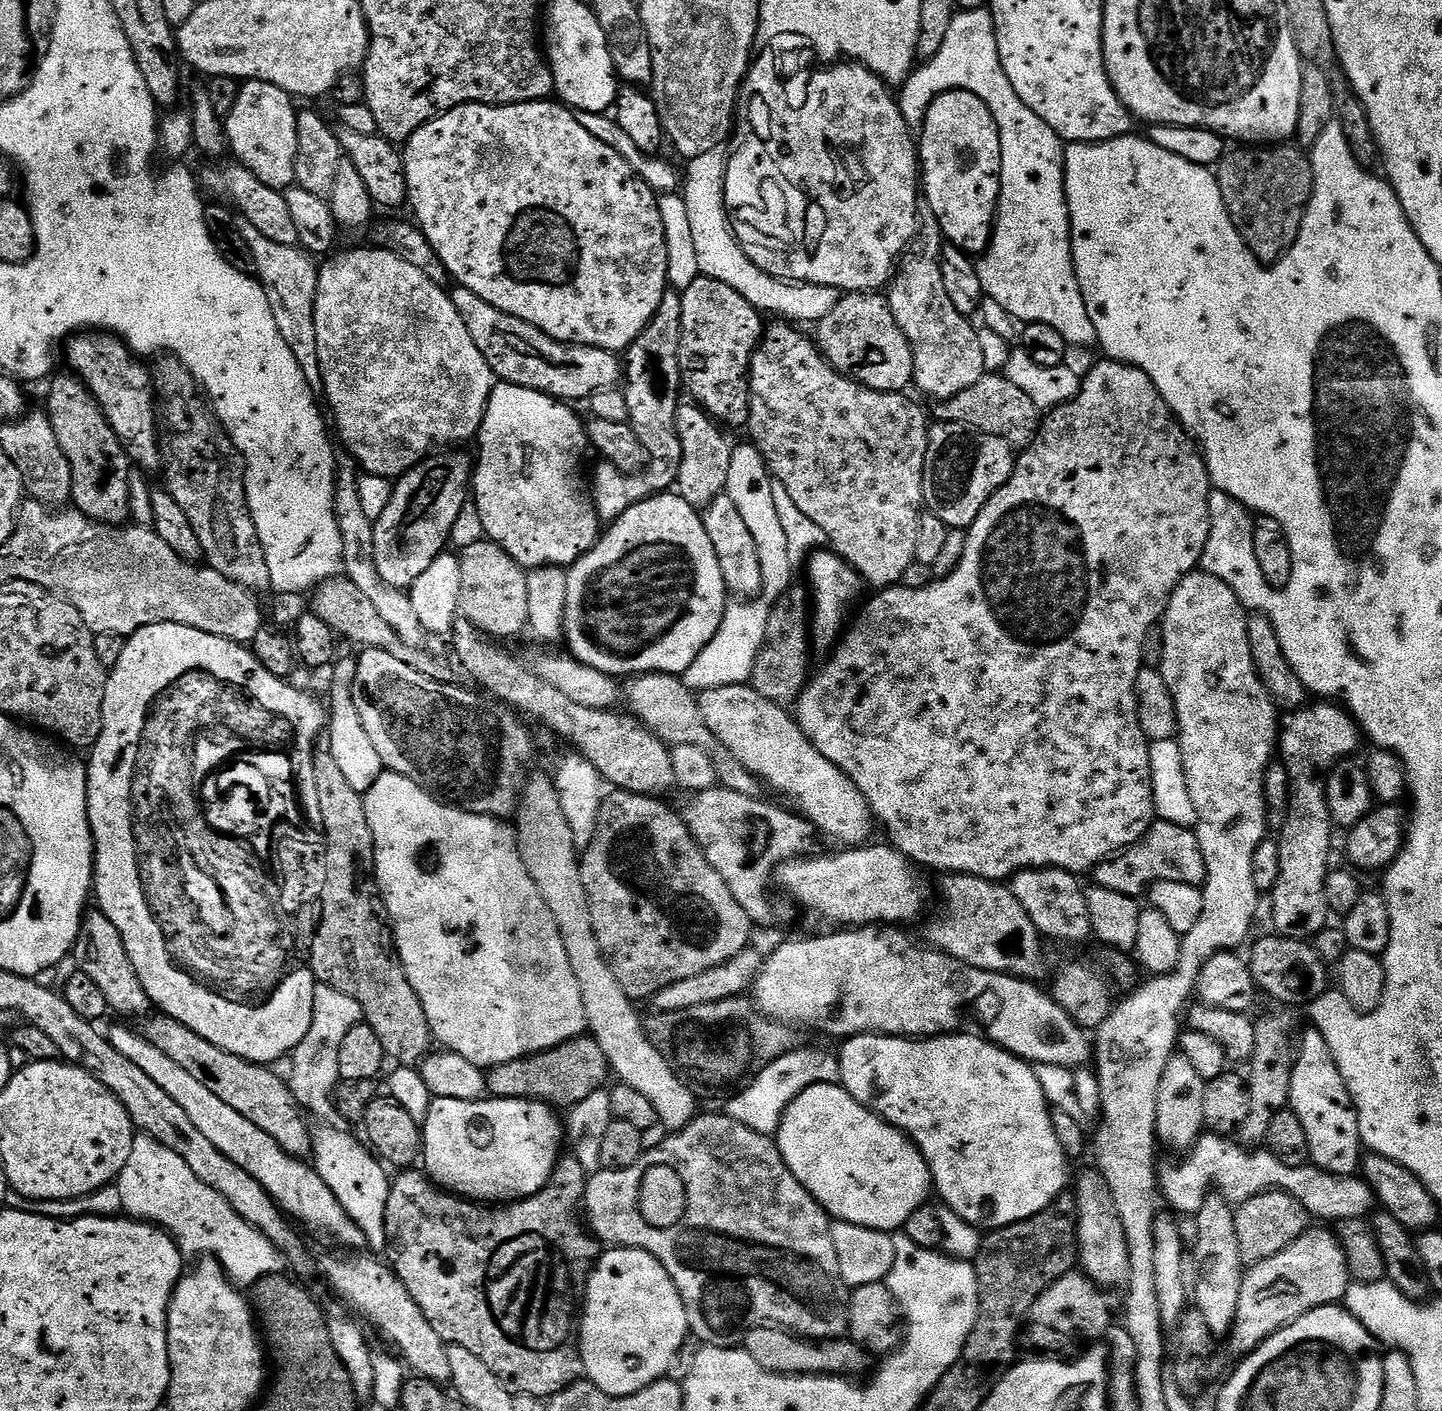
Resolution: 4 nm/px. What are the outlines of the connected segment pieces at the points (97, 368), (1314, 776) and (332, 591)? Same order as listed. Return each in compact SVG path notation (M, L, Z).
M76 334L67 341L66 347L68 364L72 367L69 369L84 381L98 402L114 434L124 445L129 461L133 465L141 464L148 472L156 472L159 468L161 471L162 440L156 437L158 400L154 395L151 371L140 365L143 363L125 341L112 334Z
M1316 702L1313 708L1297 708L1280 721L1278 756L1292 782L1290 814L1286 818L1286 826L1278 832L1282 870L1270 893L1272 920L1276 923L1275 931L1281 936L1308 940L1317 936L1329 923L1326 880L1330 871L1328 855L1332 852L1334 825L1328 805L1328 773L1335 764L1353 755L1352 748L1358 747L1360 740L1360 725L1351 711L1336 702Z
M341 574L322 582L312 589L310 599L310 612L326 622L341 641L349 640L352 644L360 644L361 649L381 648L386 650L386 654L394 654L394 658L406 662L406 666L418 670L418 674L426 674L426 678L436 680L440 684L453 683L451 670L442 661L435 660L430 653L423 652L423 647L407 644L402 638L398 638L394 626L382 619L382 614L378 614L374 602L370 602L370 598L366 598L366 594L362 594L362 590L358 590L358 586L354 586L354 582L350 582L347 576Z

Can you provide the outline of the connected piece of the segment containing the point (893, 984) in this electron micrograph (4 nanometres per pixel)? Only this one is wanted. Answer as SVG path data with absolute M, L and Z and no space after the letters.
M864 926L859 930L836 930L833 936L812 936L809 940L788 940L785 944L780 944L776 949L772 952L772 957L768 956L767 959L763 961L763 967L760 970L760 974L755 980L754 983L754 993L756 992L756 996L754 995L754 1003L757 1008L760 1009L761 1012L764 1013L765 1016L769 1016L772 1020L779 1020L782 1024L787 1024L789 1026L801 1026L800 1024L805 1024L808 1028L813 1028L816 1032L825 1032L828 1036L840 1036L839 1038L851 1038L853 1036L867 1036L869 1034L879 1034L881 1036L899 1036L901 1038L931 1038L934 1036L943 1036L945 1034L963 1034L965 1036L983 1036L984 1039L989 1040L991 1044L996 1044L1000 1048L1004 1048L1010 1055L1016 1056L1019 1060L1026 1060L1029 1064L1035 1066L1037 1064L1049 1064L1050 1066L1062 1066L1063 1068L1071 1068L1073 1070L1077 1068L1083 1068L1085 1065L1089 1063L1093 1059L1094 1056L1094 1048L1090 1043L1090 1036L1085 1029L1078 1027L1078 1025L1074 1022L1074 1018L1070 1018L1070 1014L1066 1014L1066 1010L1062 1010L1062 1006L1058 1006L1058 1002L1054 1002L1052 1000L1051 995L1047 991L1044 992L1039 983L1030 981L1030 980L1022 980L1018 976L1008 976L1004 972L987 972L986 970L978 970L974 966L966 966L966 962L958 962L954 958L950 958L945 954L945 952L937 952L935 948L931 946L925 946L923 943L915 944L914 941L911 940L910 937L907 936L907 931L901 930L896 926L888 926L883 930L877 930L872 926Z

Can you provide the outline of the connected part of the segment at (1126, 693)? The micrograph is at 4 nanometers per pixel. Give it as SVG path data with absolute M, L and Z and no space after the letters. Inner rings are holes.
M1100 358L1100 361L1088 373L1083 373L1079 394L1047 413L1036 439L1016 456L1016 464L1012 467L1010 478L993 494L990 502L986 502L986 506L982 506L976 521L966 529L966 550L962 554L962 562L958 562L956 569L944 580L935 579L924 589L893 586L875 593L876 597L865 606L864 613L857 618L856 625L849 630L848 637L846 637L846 632L843 639L839 641L838 647L831 653L831 655L833 654L832 661L817 676L815 673L808 680L807 687L794 705L794 719L810 743L826 759L834 762L834 766L838 766L838 770L845 772L860 787L862 794L868 800L868 805L872 807L873 817L879 823L880 820L884 823L891 847L897 848L913 864L923 866L925 869L937 868L940 874L977 876L978 878L1004 882L1015 876L1016 873L1024 871L1025 868L1061 868L1073 874L1091 873L1101 862L1123 852L1125 848L1131 848L1133 844L1137 844L1146 835L1148 827L1154 823L1154 798L1152 797L1152 771L1150 770L1150 754L1148 753L1150 742L1144 737L1144 731L1138 718L1136 683L1138 682L1138 674L1144 667L1146 634L1150 634L1150 630L1163 621L1164 612L1168 608L1174 590L1180 585L1180 579L1197 571L1203 558L1203 552L1206 550L1211 532L1210 496L1212 492L1213 486L1208 478L1208 467L1204 464L1203 455L1198 451L1192 437L1180 425L1180 421L1172 413L1170 406L1160 397L1154 382L1150 382L1148 375L1134 366L1120 364L1116 360Z

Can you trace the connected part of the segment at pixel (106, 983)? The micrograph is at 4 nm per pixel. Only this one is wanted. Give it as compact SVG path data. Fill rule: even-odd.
M92 911L85 915L80 924L80 932L76 935L75 967L102 990L113 1013L117 1012L120 1016L147 1017L153 1011L154 1005L146 990L142 990L138 970L134 970L134 962L130 962L130 954L126 954L126 946L122 942L122 934L118 934L118 926L114 926L114 922L110 922L104 912Z

